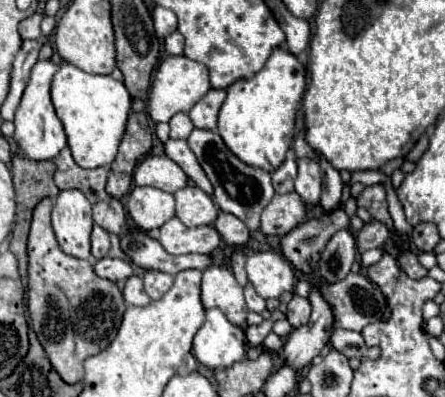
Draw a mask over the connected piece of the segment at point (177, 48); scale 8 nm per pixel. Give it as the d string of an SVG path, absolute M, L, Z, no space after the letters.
M179 31L165 37L165 51L169 55L181 55L183 53L183 35Z

